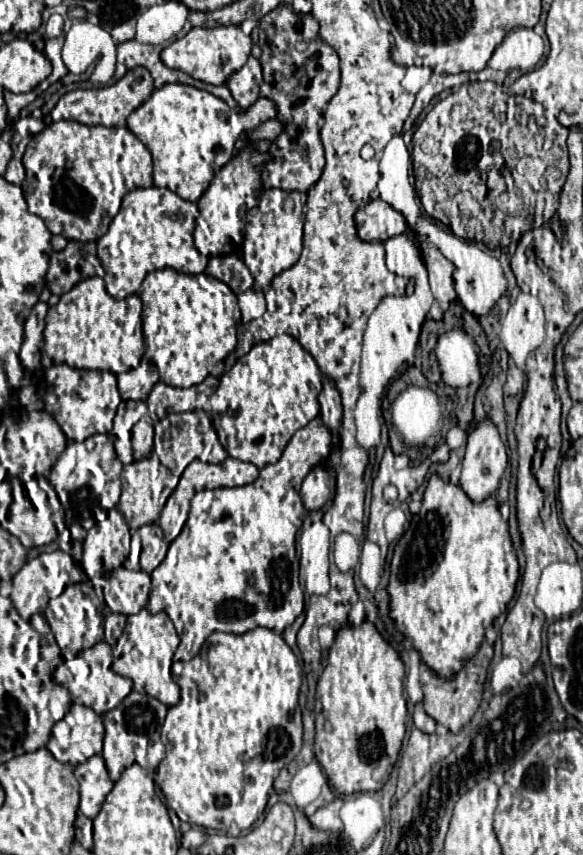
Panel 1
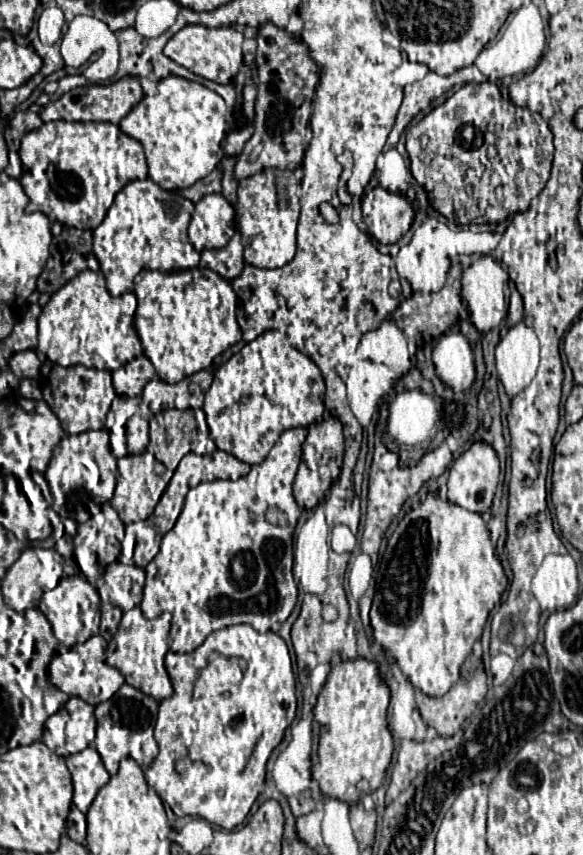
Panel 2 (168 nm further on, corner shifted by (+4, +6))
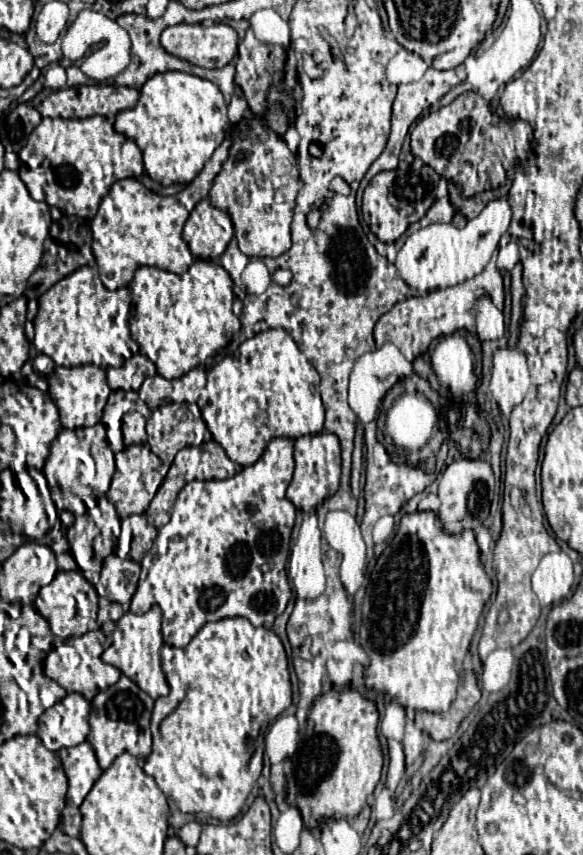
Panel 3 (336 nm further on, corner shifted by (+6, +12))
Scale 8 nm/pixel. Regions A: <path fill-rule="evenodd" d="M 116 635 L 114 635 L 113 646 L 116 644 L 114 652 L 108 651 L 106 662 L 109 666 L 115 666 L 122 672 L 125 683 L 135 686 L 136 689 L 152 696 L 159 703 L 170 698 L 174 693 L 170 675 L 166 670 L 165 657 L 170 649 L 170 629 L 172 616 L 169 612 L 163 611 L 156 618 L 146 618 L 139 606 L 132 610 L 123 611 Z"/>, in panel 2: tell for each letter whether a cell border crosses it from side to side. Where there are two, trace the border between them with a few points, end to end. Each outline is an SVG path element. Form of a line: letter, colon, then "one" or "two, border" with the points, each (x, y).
A: one

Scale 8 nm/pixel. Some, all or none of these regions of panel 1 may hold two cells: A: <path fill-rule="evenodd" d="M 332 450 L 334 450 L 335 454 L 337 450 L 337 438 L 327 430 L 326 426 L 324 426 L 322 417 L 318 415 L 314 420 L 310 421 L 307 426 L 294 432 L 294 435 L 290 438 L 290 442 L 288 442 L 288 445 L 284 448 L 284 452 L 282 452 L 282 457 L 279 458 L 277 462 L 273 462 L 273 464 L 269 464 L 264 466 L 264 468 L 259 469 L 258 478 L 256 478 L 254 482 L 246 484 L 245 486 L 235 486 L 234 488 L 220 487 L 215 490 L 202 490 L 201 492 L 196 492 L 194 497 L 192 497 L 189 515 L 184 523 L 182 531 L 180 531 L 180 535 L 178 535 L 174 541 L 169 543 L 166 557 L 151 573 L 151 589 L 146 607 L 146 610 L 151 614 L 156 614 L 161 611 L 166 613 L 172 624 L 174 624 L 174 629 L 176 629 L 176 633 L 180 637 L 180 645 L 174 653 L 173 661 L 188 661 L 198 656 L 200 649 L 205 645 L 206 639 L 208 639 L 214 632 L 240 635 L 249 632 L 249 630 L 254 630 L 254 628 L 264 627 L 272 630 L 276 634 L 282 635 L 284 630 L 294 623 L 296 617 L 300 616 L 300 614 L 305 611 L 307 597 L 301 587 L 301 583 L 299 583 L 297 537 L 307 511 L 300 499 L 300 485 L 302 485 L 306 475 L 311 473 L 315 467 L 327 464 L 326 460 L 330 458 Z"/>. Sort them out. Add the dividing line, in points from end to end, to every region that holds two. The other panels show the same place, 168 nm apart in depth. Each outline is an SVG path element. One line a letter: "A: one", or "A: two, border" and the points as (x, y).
A: one

